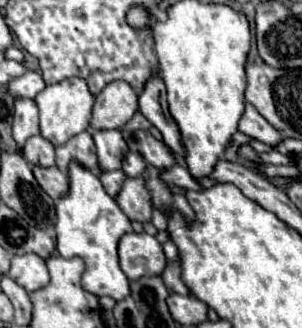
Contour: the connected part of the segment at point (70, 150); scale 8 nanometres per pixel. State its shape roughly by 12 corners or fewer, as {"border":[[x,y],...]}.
{"border":[[89,132],[77,134],[55,150],[57,168],[69,162],[95,170],[97,154]]}

